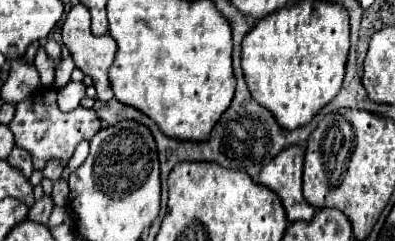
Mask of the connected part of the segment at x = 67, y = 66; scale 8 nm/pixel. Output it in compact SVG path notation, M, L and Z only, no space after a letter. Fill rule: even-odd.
M71 56L64 57L55 71L55 79L60 79L60 82L64 82L65 87L71 80L69 78L74 68L75 63L71 60Z

